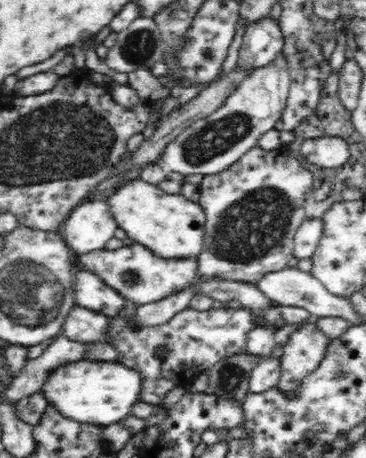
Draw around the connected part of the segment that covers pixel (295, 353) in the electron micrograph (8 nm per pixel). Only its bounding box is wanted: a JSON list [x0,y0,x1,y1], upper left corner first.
[276,323,331,400]

